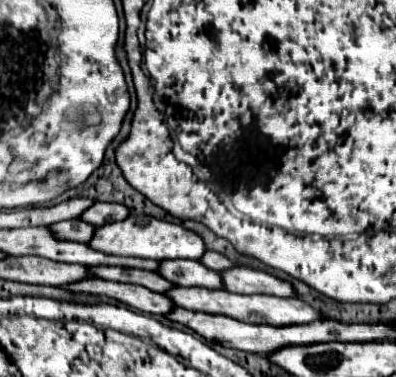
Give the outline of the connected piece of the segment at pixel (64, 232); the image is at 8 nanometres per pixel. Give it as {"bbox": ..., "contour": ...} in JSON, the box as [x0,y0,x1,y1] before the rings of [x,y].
{"bbox":[50,218,94,242],"contour":[[[82,218],[66,220],[66,222],[56,222],[50,228],[52,228],[52,232],[58,238],[64,238],[64,240],[90,242],[90,236],[94,236],[94,228],[88,222],[82,222]]]}

